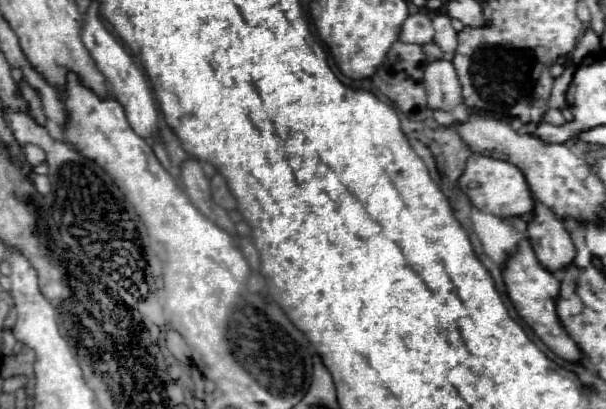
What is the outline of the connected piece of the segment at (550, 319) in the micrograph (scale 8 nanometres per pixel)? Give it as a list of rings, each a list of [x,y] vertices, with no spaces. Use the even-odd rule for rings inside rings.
[[[523,239],[517,247],[517,253],[509,257],[509,261],[505,265],[505,271],[503,271],[503,277],[505,277],[509,299],[515,305],[517,313],[523,317],[523,323],[529,325],[535,331],[535,335],[547,347],[551,347],[551,351],[557,357],[561,357],[565,361],[579,363],[583,353],[581,353],[579,345],[567,335],[565,327],[561,325],[561,321],[557,317],[557,311],[555,311],[555,301],[559,297],[559,279],[537,261],[537,257],[535,257],[527,239]]]

